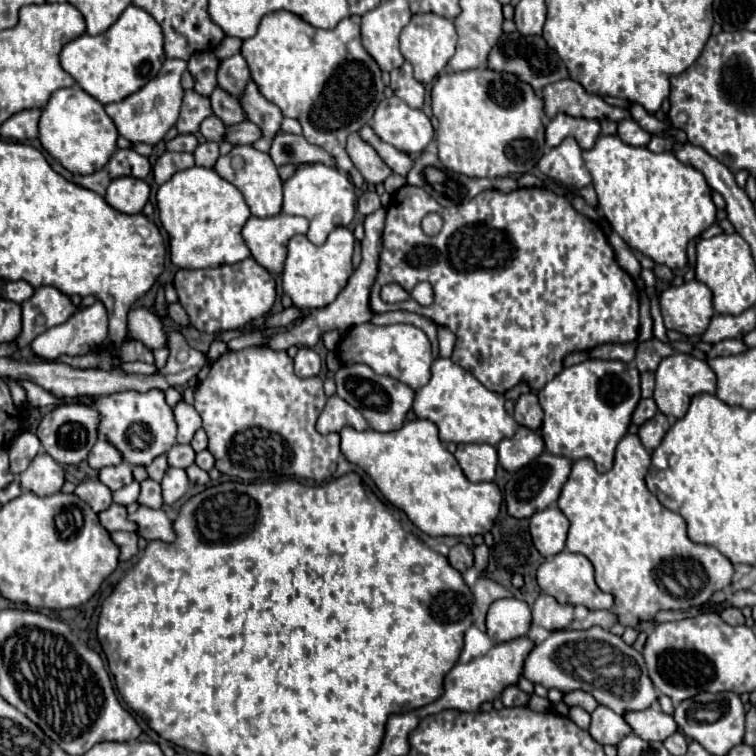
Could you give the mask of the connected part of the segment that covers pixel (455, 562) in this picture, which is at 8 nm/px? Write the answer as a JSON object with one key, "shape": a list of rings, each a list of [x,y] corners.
{"shape":[[[457,543],[455,547],[451,547],[447,559],[449,559],[451,567],[457,569],[459,573],[465,573],[469,567],[473,567],[473,551],[465,543]]]}

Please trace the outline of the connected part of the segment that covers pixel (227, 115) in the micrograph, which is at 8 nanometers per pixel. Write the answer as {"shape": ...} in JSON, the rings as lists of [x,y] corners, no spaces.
{"shape":[[[217,87],[217,89],[211,93],[209,99],[211,99],[211,109],[213,109],[213,113],[215,113],[225,125],[233,125],[233,123],[239,123],[239,121],[245,119],[245,113],[243,113],[239,101],[233,99],[231,95],[227,95],[223,89]]]}

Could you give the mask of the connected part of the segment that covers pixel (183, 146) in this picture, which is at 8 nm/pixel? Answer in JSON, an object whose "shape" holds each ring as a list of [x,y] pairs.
{"shape":[[[177,135],[175,139],[165,143],[167,151],[189,151],[189,153],[193,153],[195,147],[197,147],[195,135]]]}

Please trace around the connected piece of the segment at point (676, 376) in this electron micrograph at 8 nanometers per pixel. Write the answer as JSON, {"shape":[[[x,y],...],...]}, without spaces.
{"shape":[[[673,353],[669,357],[665,357],[657,371],[655,371],[655,403],[659,407],[659,411],[667,417],[675,417],[675,419],[681,419],[685,413],[687,413],[687,407],[691,403],[691,397],[697,395],[697,393],[715,393],[715,373],[711,371],[711,367],[701,361],[701,359],[695,359],[691,355],[685,355],[685,353]]]}

